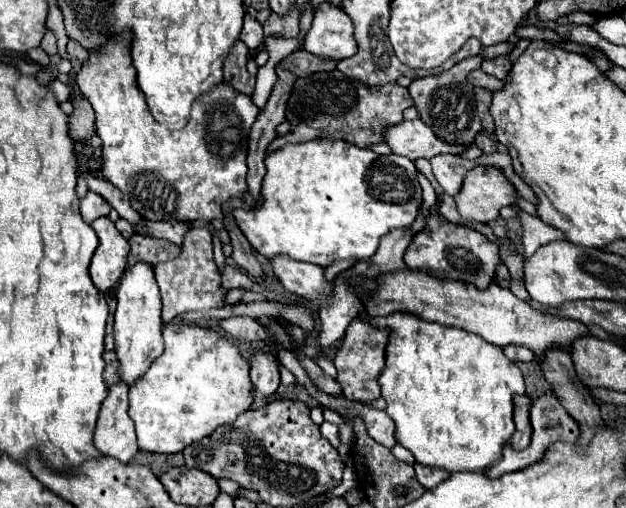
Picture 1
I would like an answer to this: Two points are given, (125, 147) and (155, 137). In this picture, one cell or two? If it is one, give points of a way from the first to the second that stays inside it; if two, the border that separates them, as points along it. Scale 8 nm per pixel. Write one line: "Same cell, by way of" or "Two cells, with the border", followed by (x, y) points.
Same cell, by way of (139, 137)

